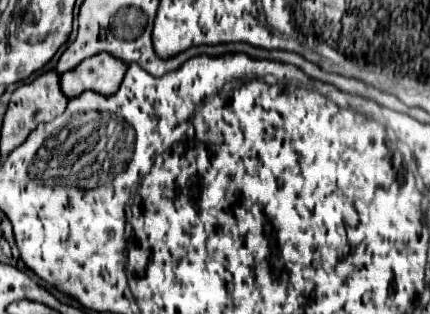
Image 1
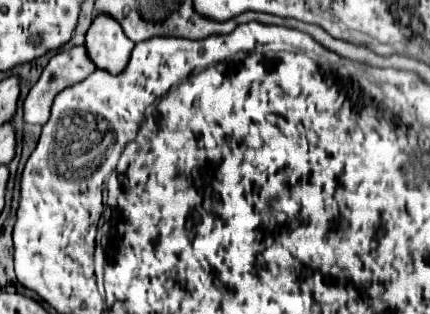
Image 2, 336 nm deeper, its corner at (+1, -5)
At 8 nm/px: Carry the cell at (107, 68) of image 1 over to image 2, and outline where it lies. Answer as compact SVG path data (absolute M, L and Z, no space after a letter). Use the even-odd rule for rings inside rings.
M97 14L87 32L85 46L97 68L119 74L127 66L129 54L135 44L125 36L121 24L115 18Z

